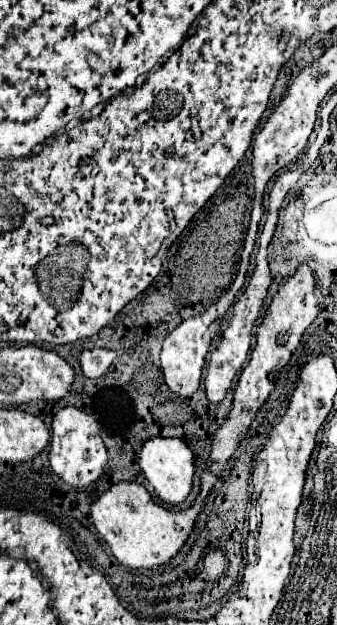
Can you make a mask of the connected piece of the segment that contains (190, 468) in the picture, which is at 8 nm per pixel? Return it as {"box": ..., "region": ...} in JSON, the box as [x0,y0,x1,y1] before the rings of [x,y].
{"box":[139,438,195,506],"region":[[[151,438],[143,444],[139,466],[149,480],[149,484],[155,488],[159,498],[165,504],[177,506],[183,504],[191,490],[193,490],[193,474],[195,474],[195,458],[193,452],[187,448],[187,444],[179,438]]]}

